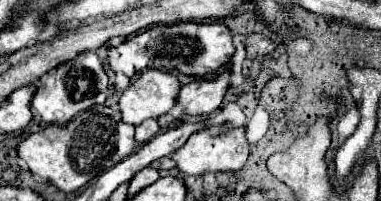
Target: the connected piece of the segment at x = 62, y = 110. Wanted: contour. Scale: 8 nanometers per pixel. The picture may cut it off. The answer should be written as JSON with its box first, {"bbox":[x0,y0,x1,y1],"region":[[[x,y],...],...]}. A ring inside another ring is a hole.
{"bbox":[31,51,107,123],"region":[[[85,51],[71,61],[57,65],[53,71],[39,79],[37,93],[33,95],[31,107],[45,123],[67,123],[73,115],[93,105],[101,105],[107,99],[107,75],[103,71],[101,59],[93,51]]]}

